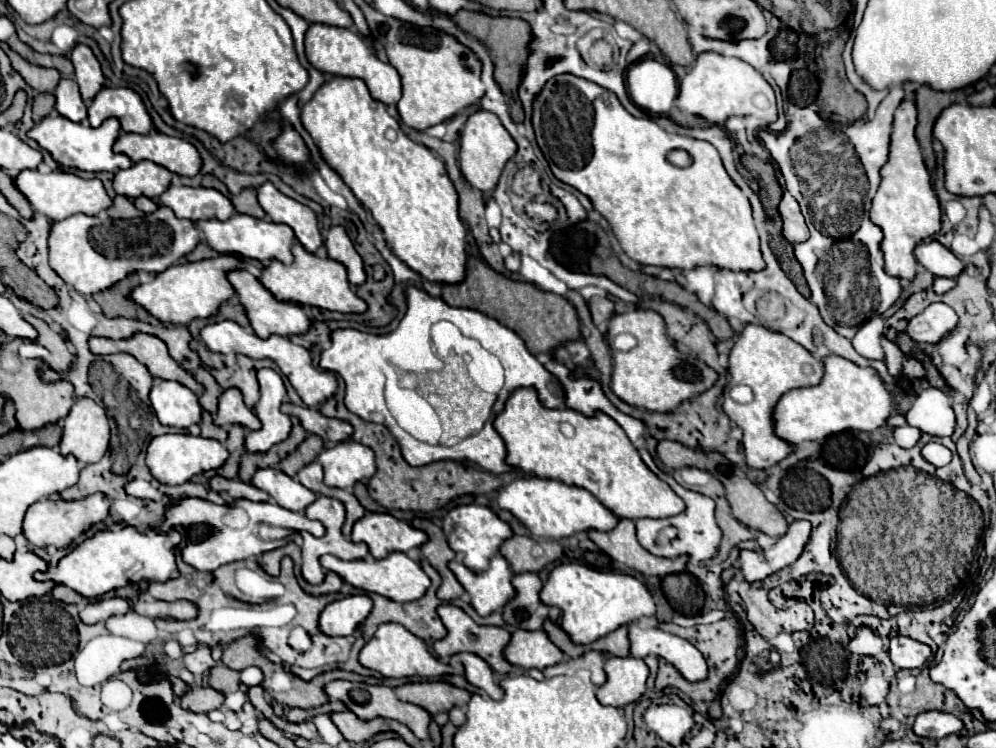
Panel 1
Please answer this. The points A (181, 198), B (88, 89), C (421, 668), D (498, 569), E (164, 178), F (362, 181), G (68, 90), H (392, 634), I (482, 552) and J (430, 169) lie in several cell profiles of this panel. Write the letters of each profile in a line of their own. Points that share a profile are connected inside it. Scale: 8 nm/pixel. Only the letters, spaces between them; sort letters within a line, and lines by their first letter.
A
B
C H
D
E
F J
G
I

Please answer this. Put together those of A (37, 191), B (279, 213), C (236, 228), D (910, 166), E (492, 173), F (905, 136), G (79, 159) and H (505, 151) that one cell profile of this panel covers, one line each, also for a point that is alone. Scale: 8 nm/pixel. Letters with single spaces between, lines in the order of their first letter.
A
B
C
D F
E H
G

